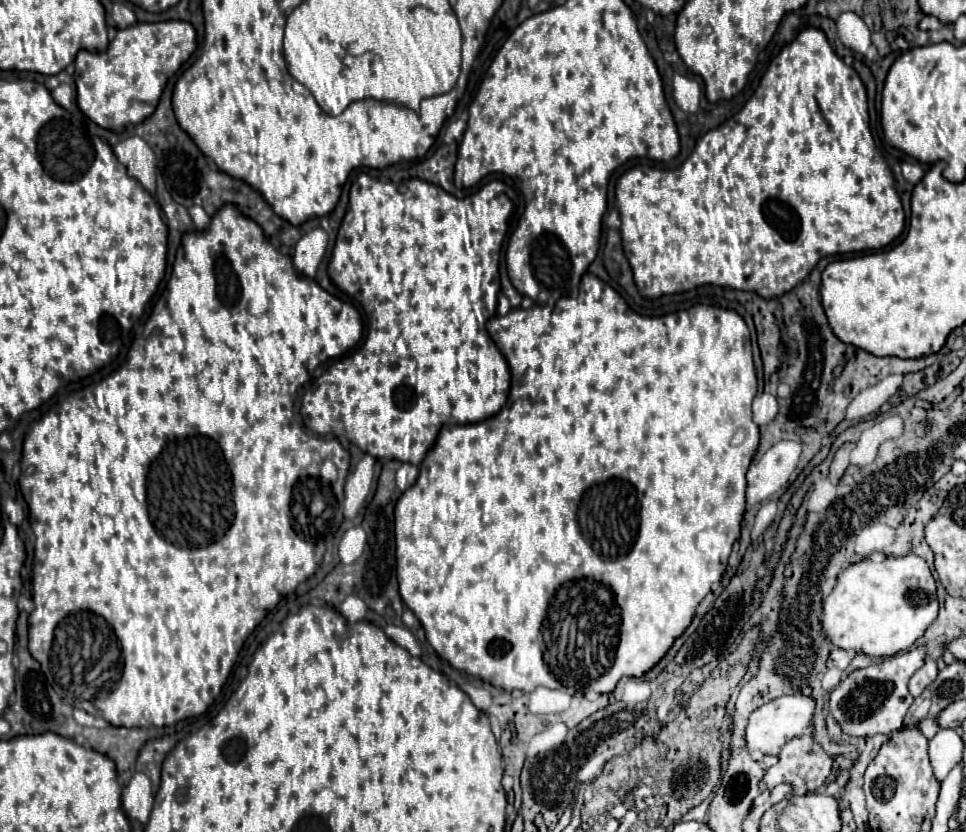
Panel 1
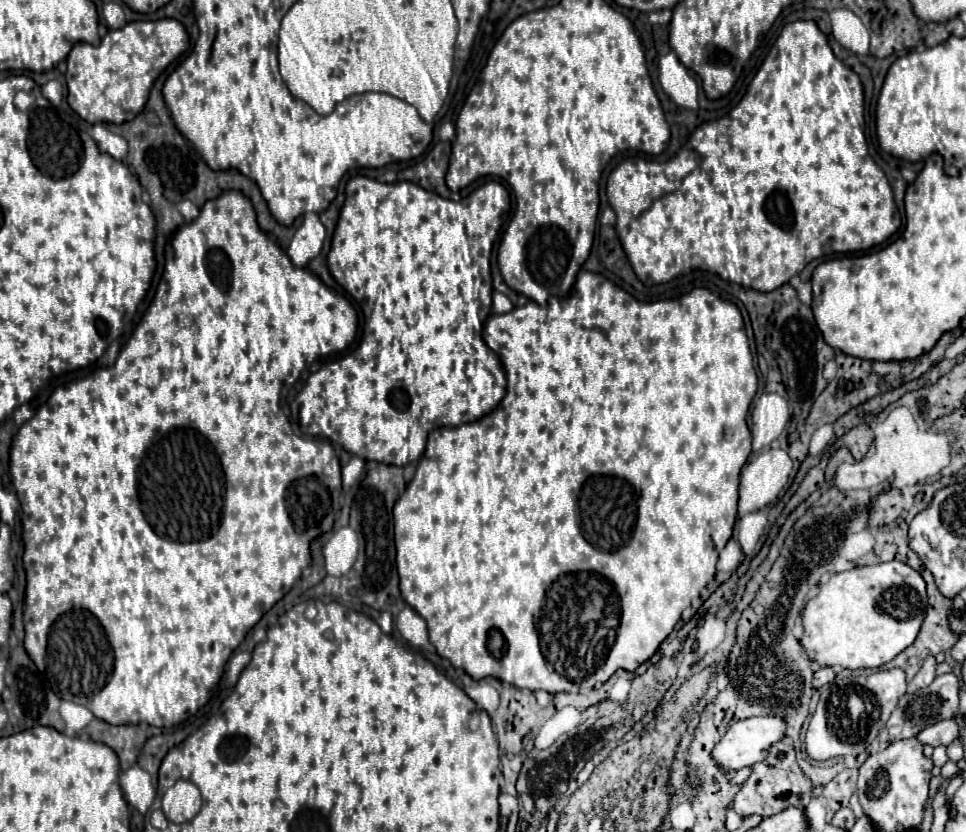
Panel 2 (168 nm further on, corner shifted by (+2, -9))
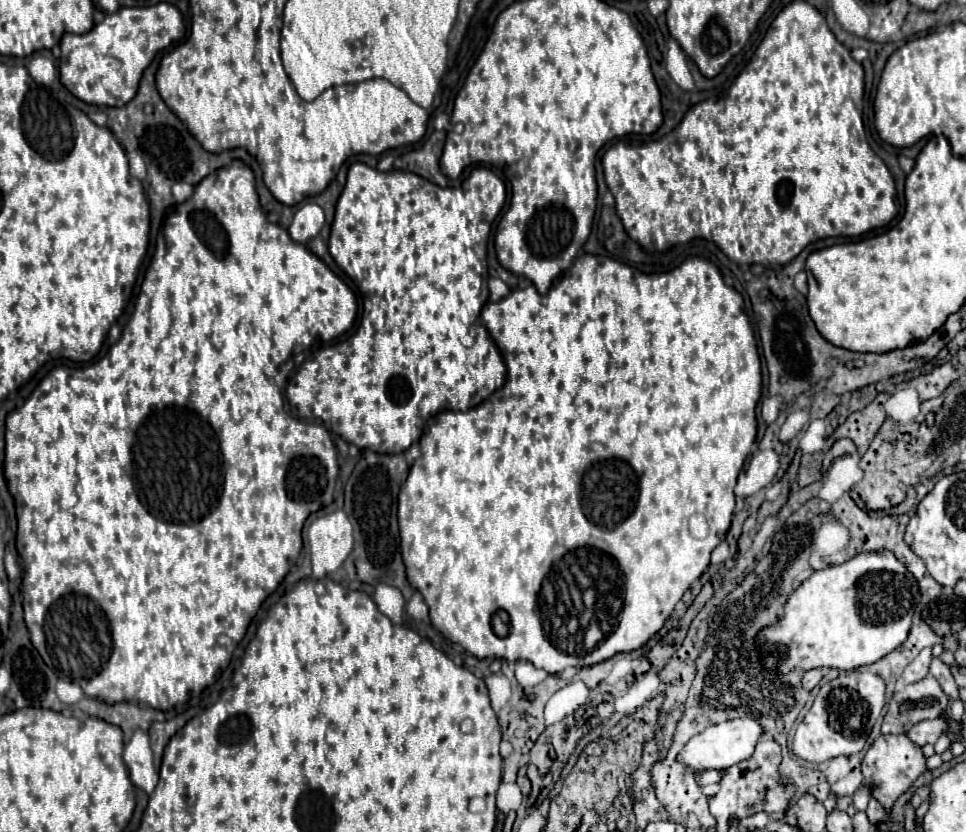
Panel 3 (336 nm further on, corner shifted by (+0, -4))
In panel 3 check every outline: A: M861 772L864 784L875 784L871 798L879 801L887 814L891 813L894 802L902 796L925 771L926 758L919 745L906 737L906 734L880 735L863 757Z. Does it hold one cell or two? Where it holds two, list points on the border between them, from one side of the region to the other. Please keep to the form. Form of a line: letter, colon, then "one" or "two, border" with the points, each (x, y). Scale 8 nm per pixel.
A: one

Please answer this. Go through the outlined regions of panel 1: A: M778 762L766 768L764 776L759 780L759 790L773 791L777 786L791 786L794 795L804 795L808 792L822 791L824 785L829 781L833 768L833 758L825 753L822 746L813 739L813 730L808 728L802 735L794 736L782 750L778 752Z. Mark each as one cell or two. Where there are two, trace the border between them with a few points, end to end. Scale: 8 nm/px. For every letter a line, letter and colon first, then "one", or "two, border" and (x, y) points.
A: one

